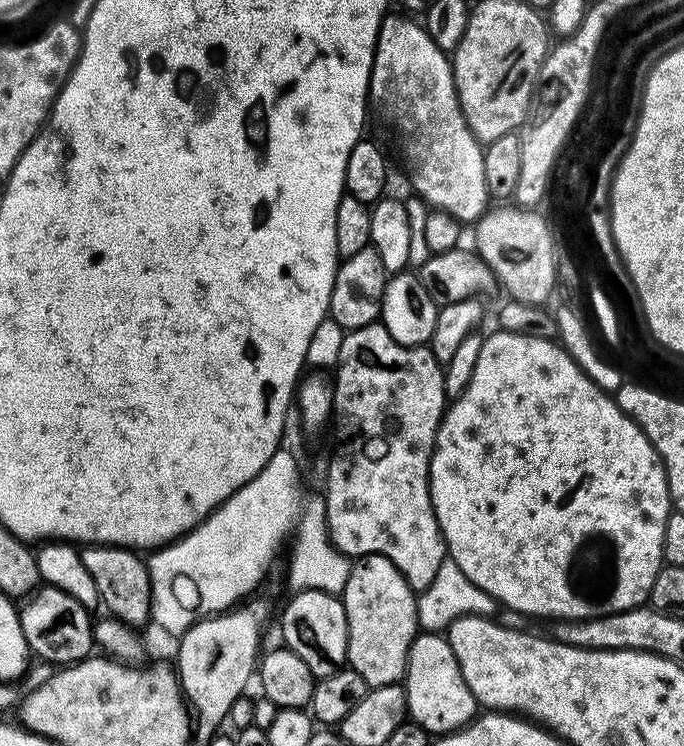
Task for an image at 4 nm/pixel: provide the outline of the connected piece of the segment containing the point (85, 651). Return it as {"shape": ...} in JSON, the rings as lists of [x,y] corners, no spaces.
{"shape":[[[41,586],[35,589],[24,602],[24,608],[22,604],[19,609],[22,634],[26,634],[29,653],[37,661],[49,666],[67,666],[78,664],[93,655],[93,617],[88,617],[91,616],[89,609],[72,598],[70,593],[64,593],[62,589],[54,587]]]}

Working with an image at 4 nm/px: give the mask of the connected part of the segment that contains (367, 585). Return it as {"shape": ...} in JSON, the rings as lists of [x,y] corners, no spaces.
{"shape":[[[382,554],[361,556],[349,567],[342,593],[348,623],[348,664],[373,688],[398,684],[408,671],[410,646],[418,634],[417,593]]]}

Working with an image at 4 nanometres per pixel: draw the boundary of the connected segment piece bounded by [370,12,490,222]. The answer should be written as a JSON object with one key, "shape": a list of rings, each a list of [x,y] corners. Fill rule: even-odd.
{"shape":[[[397,12],[387,13],[383,22],[380,24],[379,37],[376,39],[376,48],[375,48],[375,58],[372,63],[372,82],[370,85],[370,100],[374,105],[374,108],[377,108],[380,111],[380,116],[389,124],[390,127],[396,128],[396,132],[400,135],[400,152],[404,155],[404,164],[408,167],[408,176],[412,179],[412,188],[425,200],[423,203],[425,205],[431,206],[433,209],[447,212],[453,217],[453,219],[459,222],[475,222],[483,214],[490,204],[490,197],[488,195],[488,190],[486,186],[486,174],[484,173],[484,151],[479,140],[474,138],[474,134],[468,128],[468,123],[466,118],[462,114],[460,109],[460,99],[456,93],[456,83],[452,77],[452,62],[451,59],[447,56],[447,53],[443,52],[437,43],[430,38],[427,31],[425,31],[421,23],[416,23],[402,15],[403,13]]]}

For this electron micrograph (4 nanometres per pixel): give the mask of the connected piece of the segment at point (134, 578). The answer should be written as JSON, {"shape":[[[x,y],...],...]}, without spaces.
{"shape":[[[89,544],[79,549],[82,565],[94,578],[99,603],[108,607],[115,619],[139,629],[152,620],[152,587],[147,559],[131,548],[116,548],[112,544]]]}

